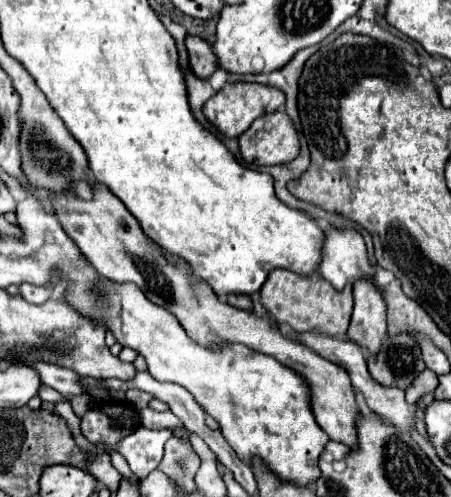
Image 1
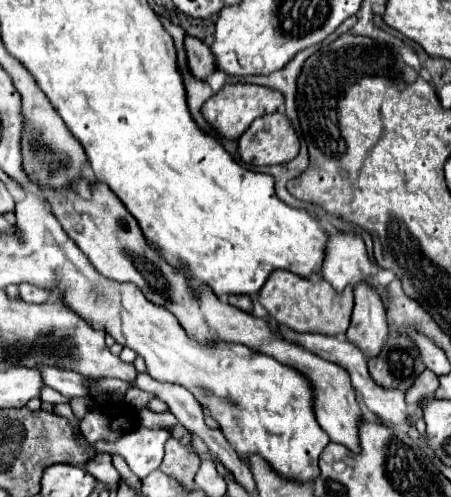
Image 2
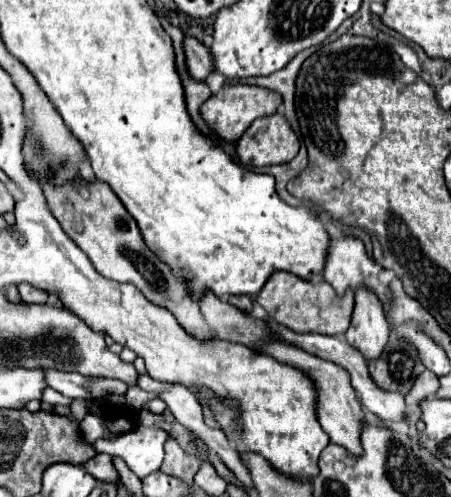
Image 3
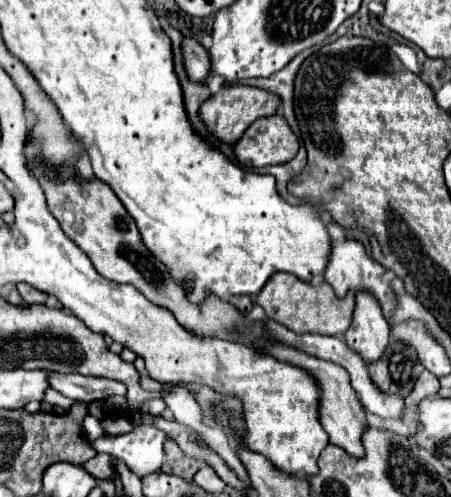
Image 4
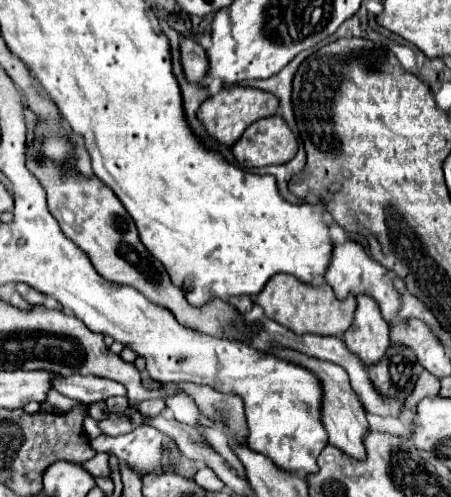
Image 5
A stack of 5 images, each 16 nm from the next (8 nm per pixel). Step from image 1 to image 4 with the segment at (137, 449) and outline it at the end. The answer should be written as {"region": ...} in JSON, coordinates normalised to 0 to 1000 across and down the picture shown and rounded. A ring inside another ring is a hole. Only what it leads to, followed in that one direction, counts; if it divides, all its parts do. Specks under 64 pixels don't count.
{"region":[[[319,853],[271,877],[222,877],[204,897],[213,909],[275,926],[310,962],[346,950],[364,926],[364,873]]]}

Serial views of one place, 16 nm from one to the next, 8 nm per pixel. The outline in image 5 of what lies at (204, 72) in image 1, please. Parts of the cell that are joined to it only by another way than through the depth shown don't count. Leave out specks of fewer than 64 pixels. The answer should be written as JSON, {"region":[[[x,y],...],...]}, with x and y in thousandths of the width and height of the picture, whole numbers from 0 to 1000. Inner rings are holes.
{"region":[[[404,80],[404,89],[399,89],[399,125],[404,125],[404,141],[412,149],[412,161],[421,169],[439,169],[435,161],[452,157],[452,145],[461,141],[457,105],[430,80]]]}

